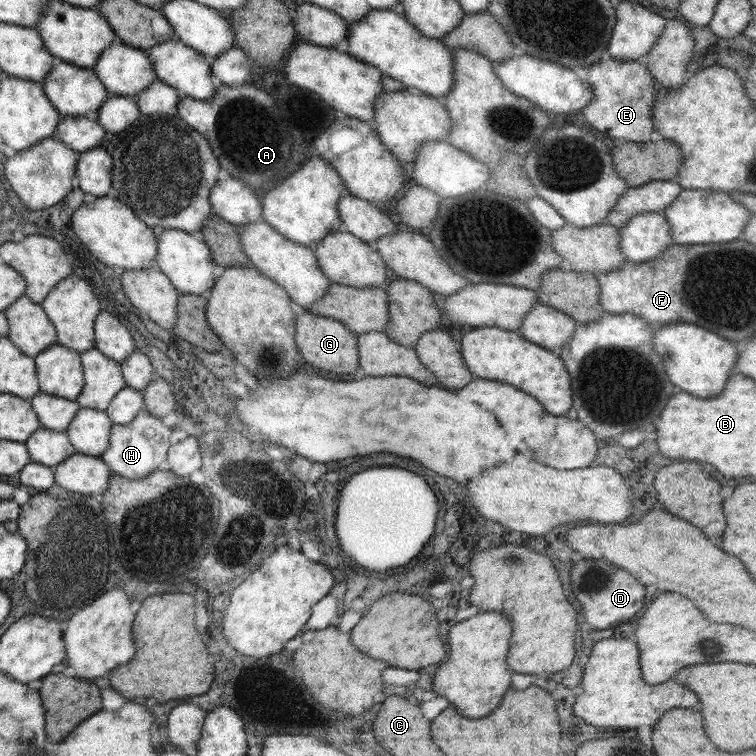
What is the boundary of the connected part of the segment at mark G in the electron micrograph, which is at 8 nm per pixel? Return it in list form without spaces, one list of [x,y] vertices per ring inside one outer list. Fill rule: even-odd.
[[[297,310],[295,317],[295,342],[303,362],[309,362],[315,368],[329,370],[335,374],[349,374],[358,366],[358,348],[356,335],[338,321],[322,318],[309,312]]]

